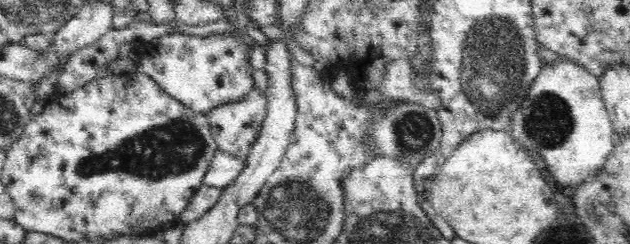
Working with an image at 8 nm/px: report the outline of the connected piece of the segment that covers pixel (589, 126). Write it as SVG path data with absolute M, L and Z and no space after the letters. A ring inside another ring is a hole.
M565 57L555 60L551 65L545 65L541 75L538 75L534 84L528 89L525 101L513 117L514 129L509 134L520 145L540 151L554 179L560 185L574 187L573 191L576 191L588 177L596 177L604 169L606 159L614 149L613 123L603 101L599 79L591 75L584 67Z

